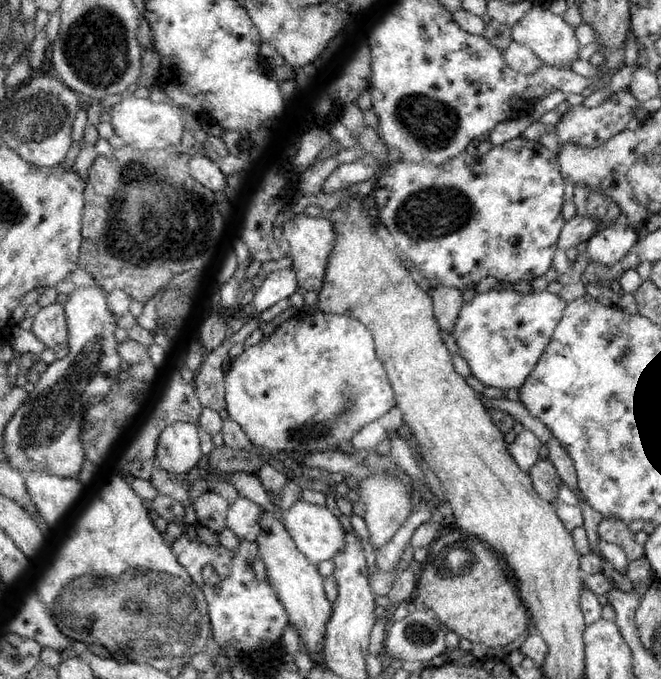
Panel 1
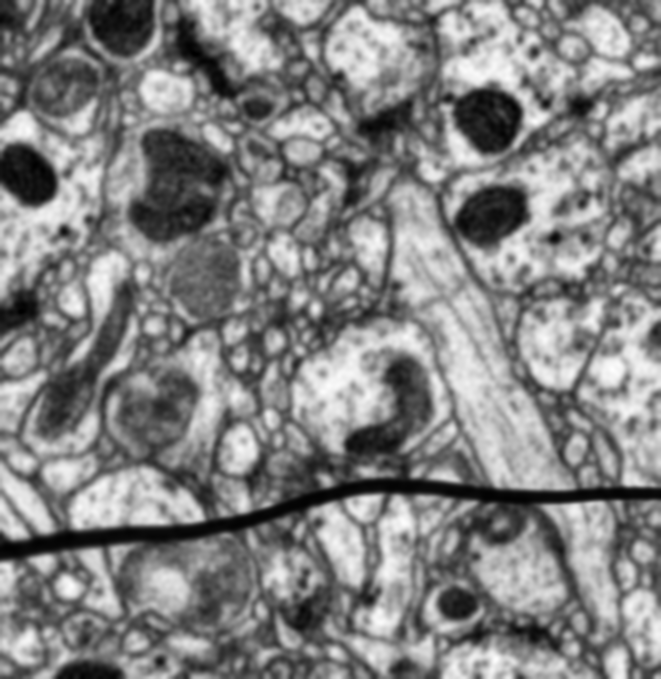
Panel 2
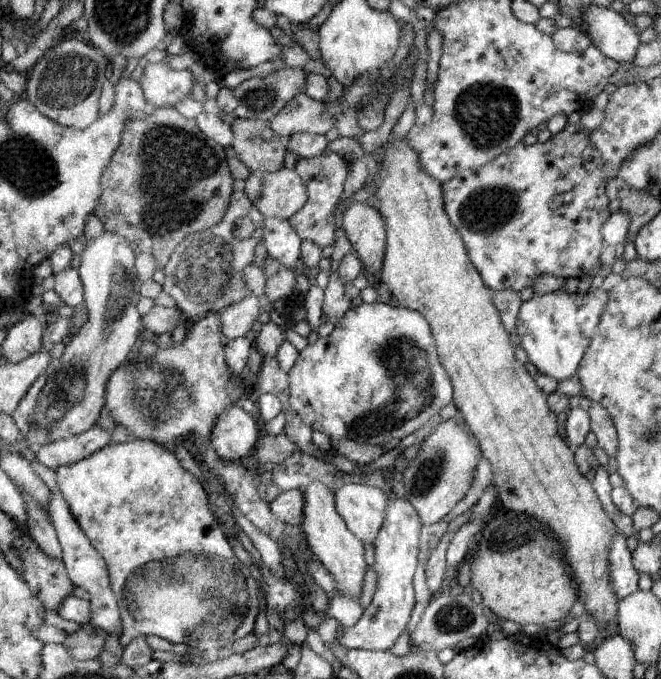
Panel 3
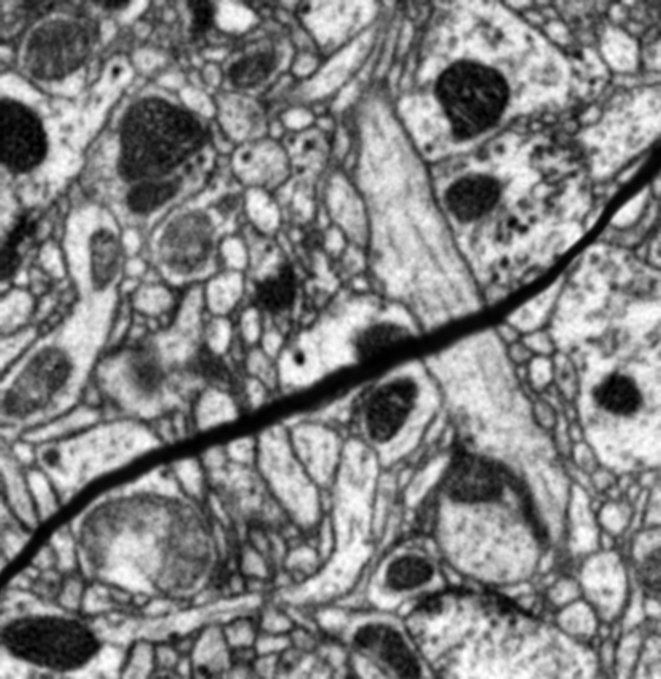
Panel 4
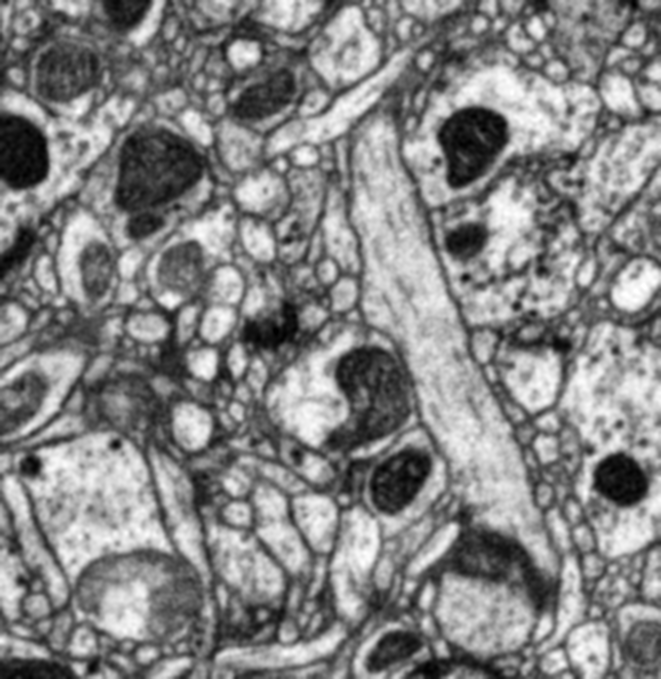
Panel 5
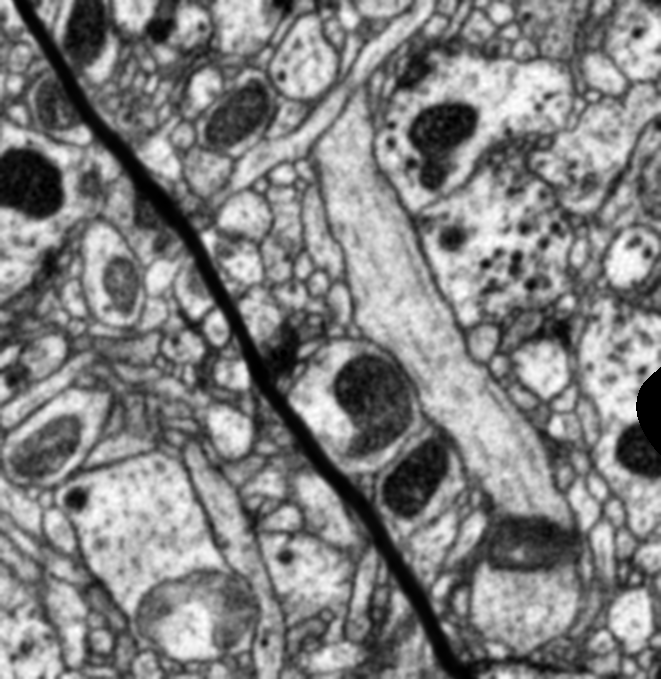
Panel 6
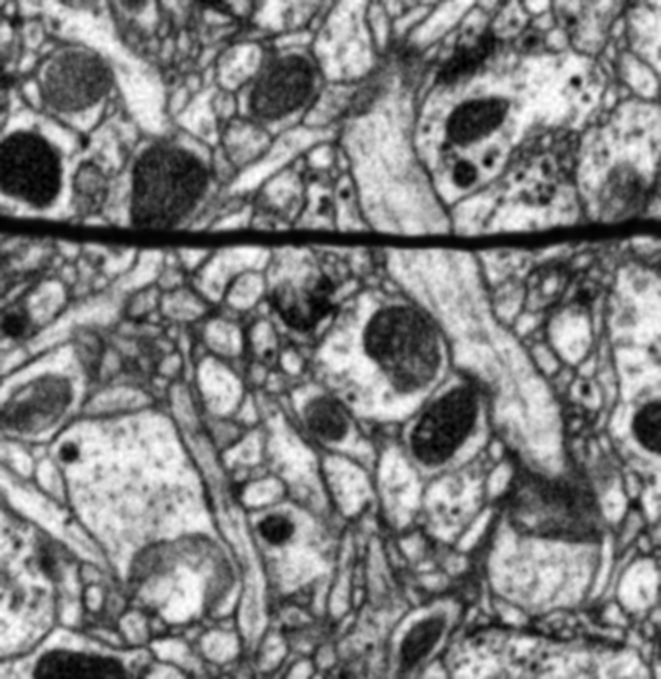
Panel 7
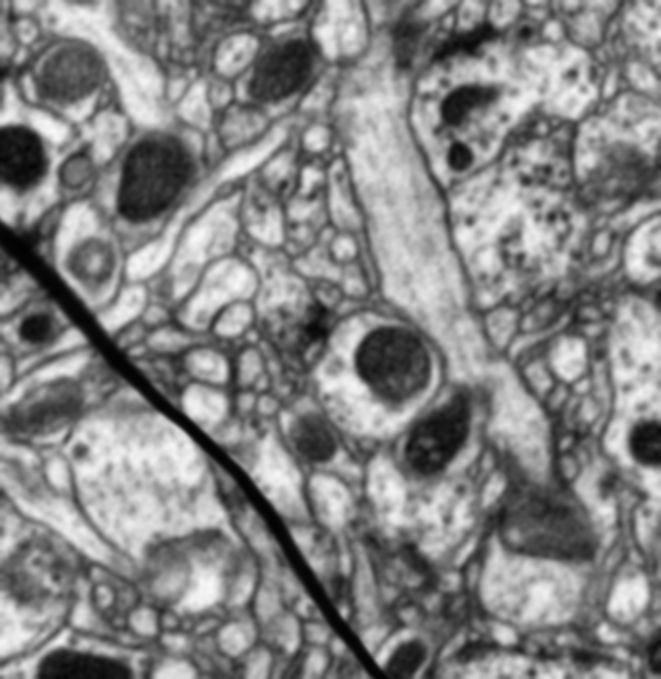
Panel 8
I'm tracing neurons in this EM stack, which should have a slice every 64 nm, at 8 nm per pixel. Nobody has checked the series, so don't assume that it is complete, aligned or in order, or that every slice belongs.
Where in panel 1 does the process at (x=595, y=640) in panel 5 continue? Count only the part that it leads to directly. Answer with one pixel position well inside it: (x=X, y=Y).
(x=609, y=659)

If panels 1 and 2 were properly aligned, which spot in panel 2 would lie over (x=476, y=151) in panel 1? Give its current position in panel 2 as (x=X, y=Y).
(x=532, y=148)

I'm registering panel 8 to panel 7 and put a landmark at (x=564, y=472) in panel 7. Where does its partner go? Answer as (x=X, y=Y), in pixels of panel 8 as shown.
(x=555, y=490)

